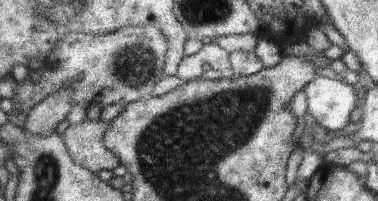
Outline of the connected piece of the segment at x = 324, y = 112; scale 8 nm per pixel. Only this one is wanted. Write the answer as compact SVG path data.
M316 76L303 88L307 98L309 120L329 130L343 130L357 104L357 92L347 81Z

